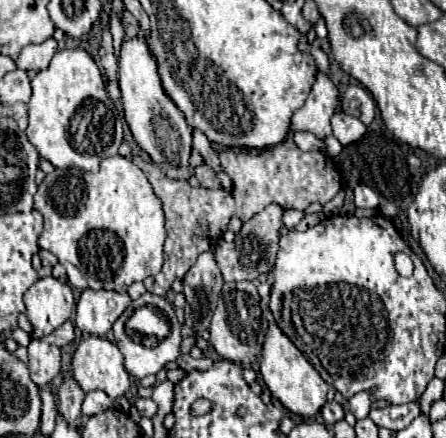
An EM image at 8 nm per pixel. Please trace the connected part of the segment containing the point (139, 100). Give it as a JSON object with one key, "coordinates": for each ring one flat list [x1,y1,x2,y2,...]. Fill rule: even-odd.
{"coordinates":[[124,38,118,58,118,82,122,90,124,116,136,144,158,164,188,166,188,156,192,150,192,128,188,128,184,114,162,88,156,58,140,38]]}

